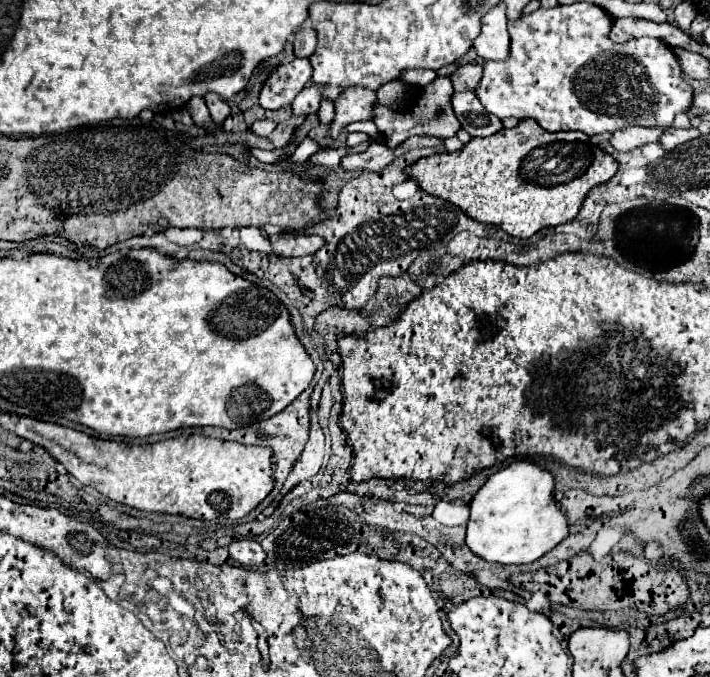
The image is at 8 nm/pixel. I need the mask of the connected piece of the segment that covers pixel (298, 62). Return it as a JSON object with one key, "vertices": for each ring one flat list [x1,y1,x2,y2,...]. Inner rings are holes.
{"vertices":[[294,59,288,65,272,69,266,81,266,109,288,107,312,77,308,59]]}

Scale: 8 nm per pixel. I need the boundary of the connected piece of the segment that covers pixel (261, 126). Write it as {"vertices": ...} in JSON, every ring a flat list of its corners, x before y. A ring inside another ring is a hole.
{"vertices":[[262,119,262,121,254,121,252,125,252,131,260,137,268,137,272,131,276,129,276,123,272,119]]}

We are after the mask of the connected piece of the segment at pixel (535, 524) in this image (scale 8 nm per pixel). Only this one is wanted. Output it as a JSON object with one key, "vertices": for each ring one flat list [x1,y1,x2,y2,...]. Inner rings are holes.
{"vertices":[[518,459,490,475,470,501,466,545,492,563,532,563,554,549,568,533,568,517,554,499,554,475,526,459]]}

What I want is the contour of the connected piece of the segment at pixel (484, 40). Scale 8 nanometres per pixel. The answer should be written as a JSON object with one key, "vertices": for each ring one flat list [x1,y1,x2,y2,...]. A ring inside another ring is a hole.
{"vertices":[[500,1,482,17,482,31,474,41,476,53,486,61,500,61,506,59,510,49,510,37,506,31,506,3]]}

